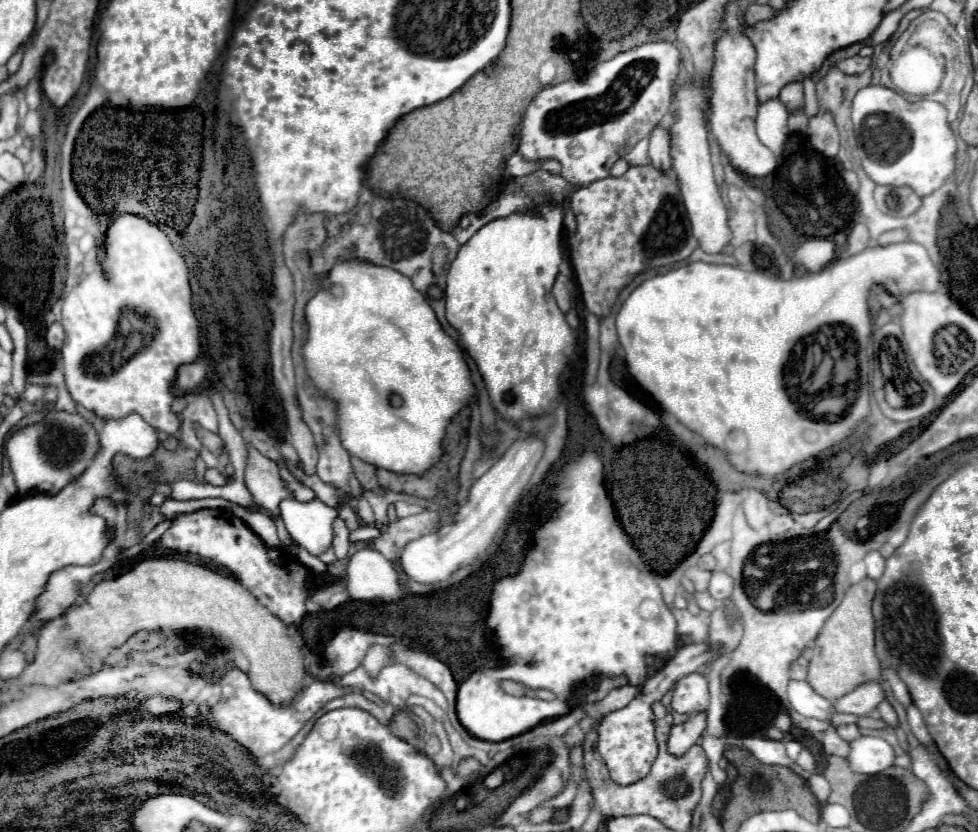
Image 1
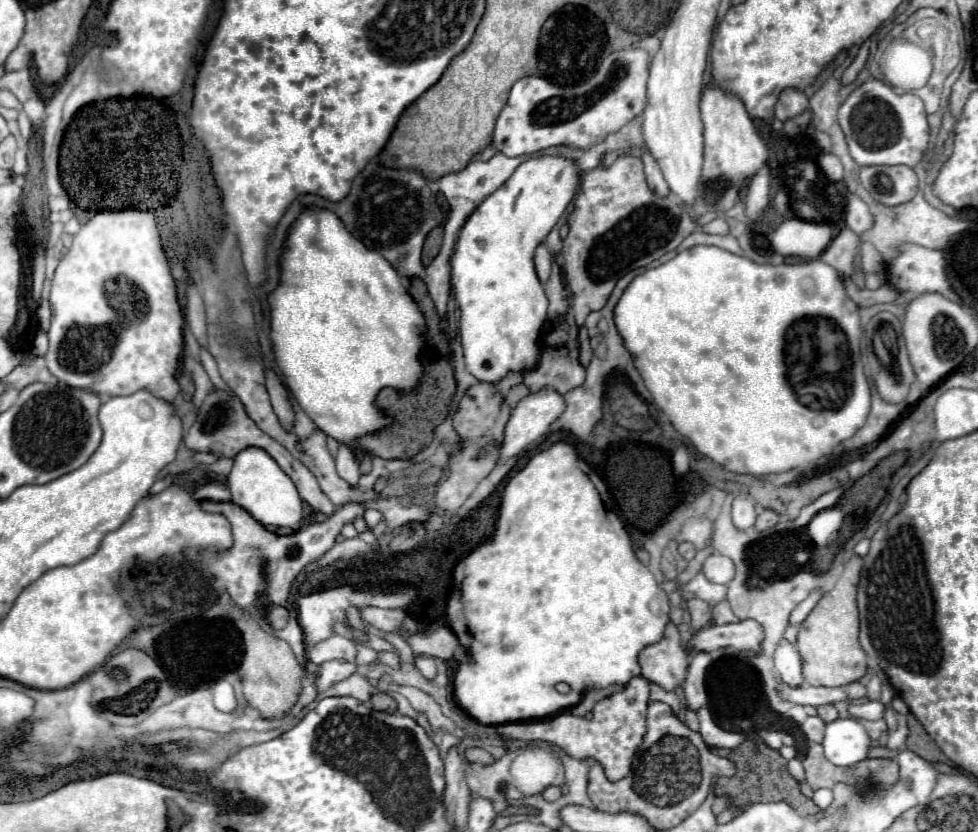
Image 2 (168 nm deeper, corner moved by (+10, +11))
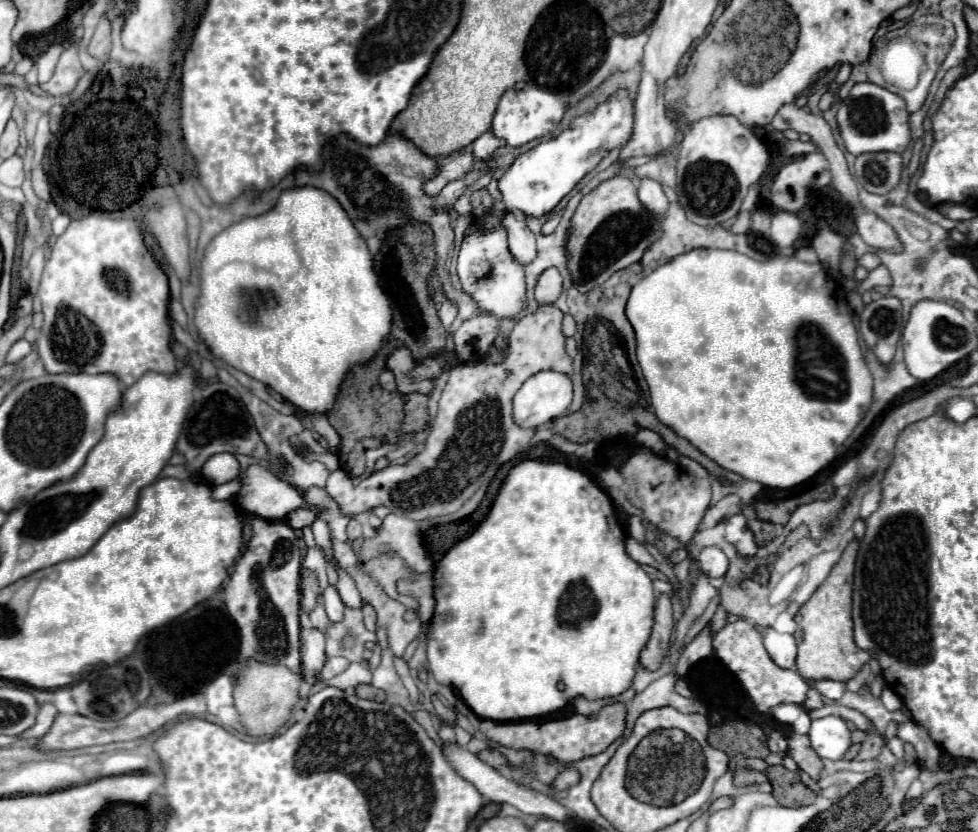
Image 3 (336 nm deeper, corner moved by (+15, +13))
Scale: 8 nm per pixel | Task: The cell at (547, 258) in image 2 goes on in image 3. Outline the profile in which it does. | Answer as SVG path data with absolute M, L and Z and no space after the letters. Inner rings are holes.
M505 213L501 225L507 231L507 241L513 257L519 263L531 263L535 259L535 235L527 229L519 213Z

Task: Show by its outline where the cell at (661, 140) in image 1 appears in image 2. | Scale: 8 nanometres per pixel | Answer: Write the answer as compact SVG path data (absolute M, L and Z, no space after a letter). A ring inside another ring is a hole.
M644 147L644 153L642 153L642 163L644 163L644 173L646 173L646 179L648 179L648 185L654 193L658 195L668 195L670 189L666 187L666 181L662 177L662 171L656 163L656 159L652 157L652 153Z

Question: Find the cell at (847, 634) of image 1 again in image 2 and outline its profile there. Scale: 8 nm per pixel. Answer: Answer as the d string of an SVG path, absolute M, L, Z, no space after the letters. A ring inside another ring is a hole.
M852 557L836 581L834 589L828 591L818 605L812 609L808 619L802 623L798 633L798 651L802 657L804 681L808 685L824 687L842 687L854 683L866 675L866 653L858 641L858 607L856 607L856 589L860 581L862 559Z

